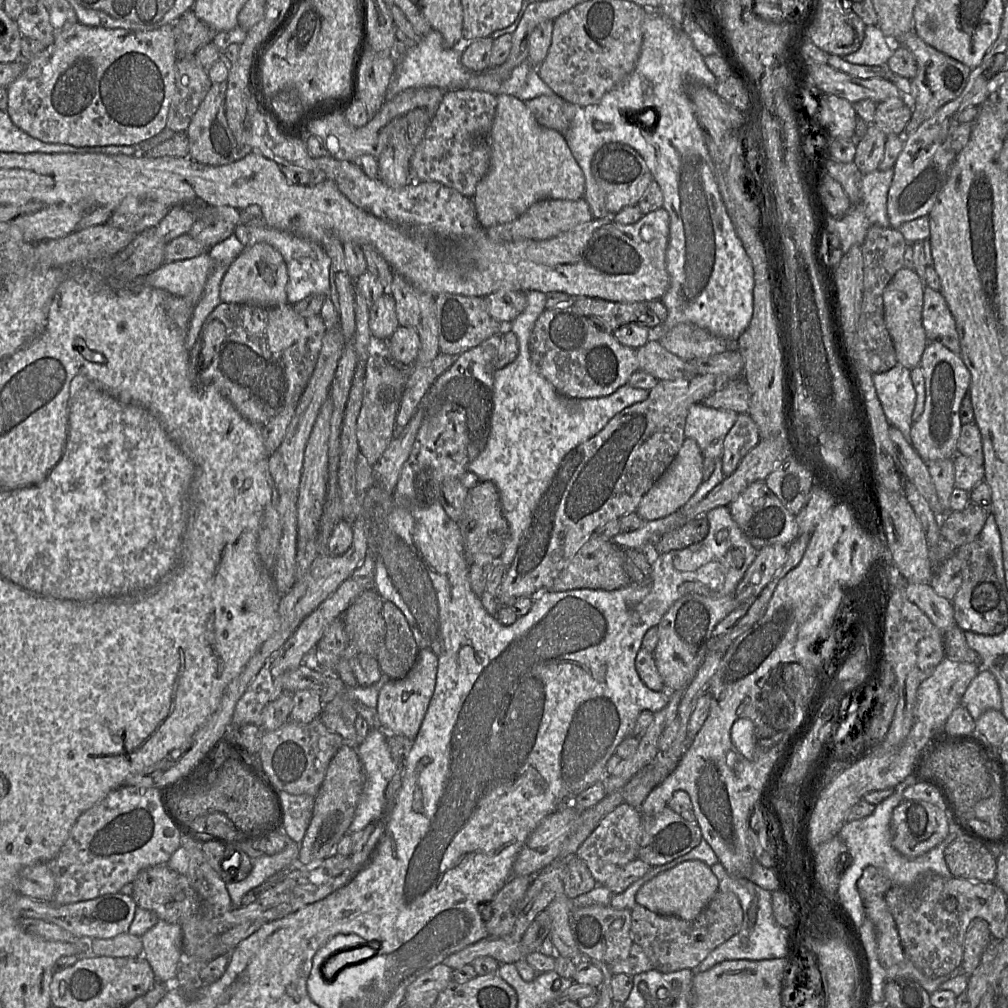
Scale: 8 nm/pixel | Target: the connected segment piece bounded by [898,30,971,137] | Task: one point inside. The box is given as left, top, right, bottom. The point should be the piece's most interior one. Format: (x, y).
(940, 78)

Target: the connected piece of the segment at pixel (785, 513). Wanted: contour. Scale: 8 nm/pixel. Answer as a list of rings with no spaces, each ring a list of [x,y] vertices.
[[[764,481],[749,485],[728,507],[733,520],[757,550],[774,544],[788,546],[799,535],[796,516],[783,505]]]

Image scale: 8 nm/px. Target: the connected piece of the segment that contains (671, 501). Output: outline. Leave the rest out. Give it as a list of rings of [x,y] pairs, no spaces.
[[[685,438],[684,442],[662,476],[643,496],[638,508],[638,515],[645,521],[666,517],[684,506],[703,482],[703,455],[695,440]]]

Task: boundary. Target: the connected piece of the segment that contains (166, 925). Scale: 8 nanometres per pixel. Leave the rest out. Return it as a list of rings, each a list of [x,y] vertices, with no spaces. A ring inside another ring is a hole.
[[[159,920],[141,939],[143,943],[143,956],[150,963],[157,981],[173,983],[176,980],[178,969],[184,959],[182,925]]]

